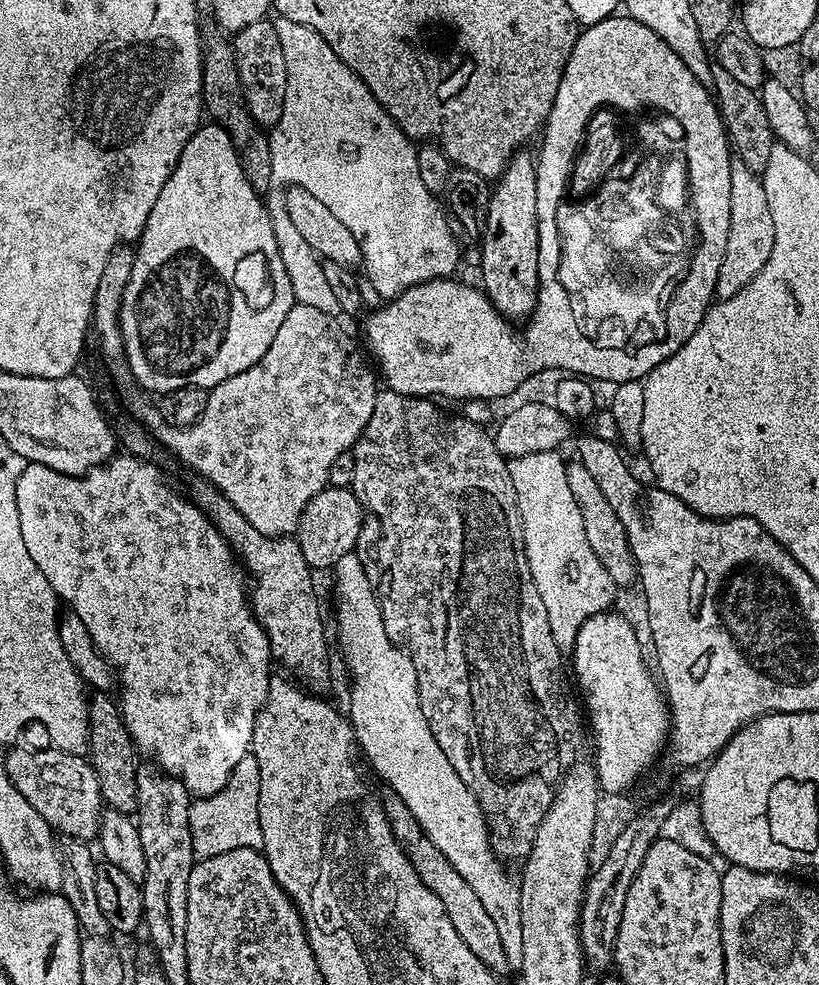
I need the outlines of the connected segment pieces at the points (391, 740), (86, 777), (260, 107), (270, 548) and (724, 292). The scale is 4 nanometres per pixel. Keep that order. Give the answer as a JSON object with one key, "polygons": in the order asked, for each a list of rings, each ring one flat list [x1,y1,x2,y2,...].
{"polygons":[[[355,551,342,554,338,558,334,575,336,575,336,628,340,631,340,648,344,651,344,660,348,663,348,672,352,675,352,712,350,723,355,743,364,751,372,768,392,787,391,793,410,806,410,812,417,819,418,826,446,854,450,866,470,882,470,890,478,894,482,906,486,906,486,914,492,912,492,863,498,859,492,849,492,841,488,831,488,821,480,809,480,803,474,798,472,791,458,778,454,766,442,754,434,734,430,734,430,726,420,709,420,698,416,694,416,675,412,659,403,647,398,646,386,634,386,626,382,622,380,603,370,581,366,578,361,557]],[[51,746,45,748,45,752,36,752,33,756,28,752,9,751,3,763,12,785,30,806,34,806,34,810,38,810,49,829,57,828,62,835,72,836,68,838,76,842,95,841,102,815,102,799,95,770,84,756,75,756]],[[268,18,250,22,241,32,231,37,230,43,244,107,248,109,257,126,271,130,280,120,284,105,284,90,288,84,284,55,278,42,275,23]],[[239,514,233,515,232,529,226,532,226,540,234,549,235,555,244,559,248,572,252,575,252,588,250,584,250,607,252,615,256,617,265,634,268,635,268,645,272,648,273,657,297,681,308,685,311,680,320,680,320,676,330,676,328,666,328,644,324,641,324,624,320,621,320,600,312,593,313,569,308,567,306,558,302,554,300,545,295,539,286,536,263,536,250,522,246,522]],[[733,159,730,170,730,238,726,238,726,254,722,254,722,267,718,269,717,297,729,300,746,287,762,266,766,266,770,250,774,250,774,214,770,202,766,202,764,181,753,169]]]}

